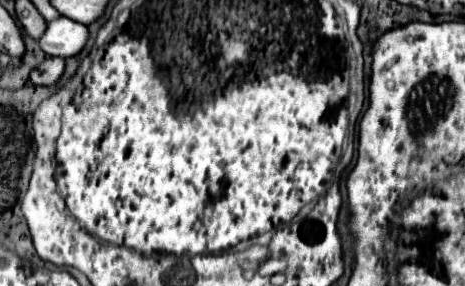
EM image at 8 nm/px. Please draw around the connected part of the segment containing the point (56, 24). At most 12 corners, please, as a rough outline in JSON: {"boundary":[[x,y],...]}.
{"boundary":[[67,17],[47,23],[39,47],[51,57],[77,55],[87,27]]}

